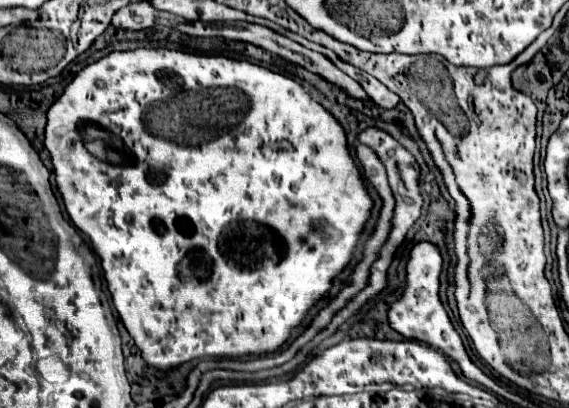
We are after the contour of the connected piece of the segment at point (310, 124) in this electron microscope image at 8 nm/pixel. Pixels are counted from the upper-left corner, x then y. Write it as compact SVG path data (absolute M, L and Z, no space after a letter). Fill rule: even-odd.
M172 48L110 52L98 62L84 66L74 76L74 80L64 88L62 96L52 102L46 118L44 146L52 156L56 186L62 194L66 212L74 226L88 236L93 251L100 256L104 278L124 328L132 336L146 364L158 370L172 370L184 362L202 358L240 358L250 354L262 356L282 348L292 330L304 322L308 310L312 310L332 290L334 278L354 262L352 252L372 216L374 200L356 158L348 150L346 130L338 118L316 102L296 80L250 60ZM82 134L102 136L100 146L104 152L108 152L108 162L100 160L84 146Z

